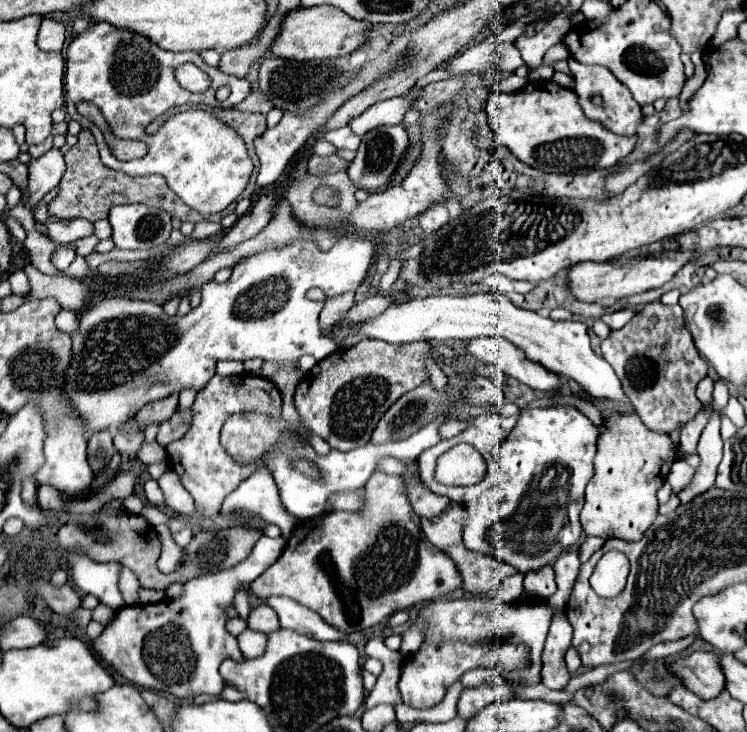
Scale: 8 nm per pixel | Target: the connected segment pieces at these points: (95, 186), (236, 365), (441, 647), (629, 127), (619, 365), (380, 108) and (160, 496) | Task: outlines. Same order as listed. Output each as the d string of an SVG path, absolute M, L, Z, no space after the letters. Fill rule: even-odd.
M88 129L80 131L78 143L64 153L64 161L66 161L66 171L64 171L64 177L58 185L60 191L48 205L50 215L58 215L62 219L82 217L82 219L88 219L94 223L98 219L106 219L112 205L144 203L150 207L164 209L166 213L170 213L172 217L178 217L182 221L198 223L202 219L214 219L214 217L202 217L198 211L194 211L186 203L182 203L182 199L176 197L176 193L172 193L168 189L164 177L160 177L160 175L130 177L130 175L124 175L122 171L114 171L114 169L108 169L106 165L102 165L96 141Z
M220 361L218 365L216 365L216 373L218 375L238 375L238 373L242 373L244 371L244 365L242 365L242 361Z
M440 641L436 645L432 643L422 643L422 647L412 653L412 657L408 655L404 659L404 667L398 679L398 691L402 695L402 701L414 709L430 709L434 705L438 705L448 687L454 685L466 671L476 669L476 667L500 667L502 671L516 671L516 669L524 669L530 665L530 647L528 645L514 645L514 643L500 643L500 645L490 645L490 643L466 643L466 641Z
M568 59L568 67L570 67L570 73L574 75L574 81L578 83L576 93L584 101L584 113L586 113L586 117L600 121L602 125L606 125L614 133L634 135L636 133L636 125L642 119L642 113L640 113L640 105L632 99L632 93L628 91L628 87L622 85L616 77L612 77L612 73L608 73L606 67L600 67L600 65L582 65L582 63L574 61L574 59ZM594 93L600 93L602 105L590 105L588 103L588 99Z
M654 301L652 305L640 307L640 311L632 317L628 325L624 325L620 331L612 331L608 339L602 341L602 357L612 365L614 373L622 381L622 391L628 397L628 401L634 405L640 419L650 425L650 429L670 433L678 425L684 425L700 411L700 401L696 397L696 385L700 379L708 375L708 365L704 357L698 353L698 349L692 345L690 333L684 329L684 317L680 305L662 305L660 301Z
M402 97L380 101L376 105L368 107L360 117L354 117L348 123L348 127L352 129L352 133L362 137L370 129L376 129L376 127L382 127L382 125L402 123L402 117L408 111L408 107L410 107L410 99L402 99Z
M154 479L148 481L148 483L144 483L144 497L146 497L146 501L150 505L156 505L156 507L164 507L166 505L164 493L162 493L158 481L154 481Z

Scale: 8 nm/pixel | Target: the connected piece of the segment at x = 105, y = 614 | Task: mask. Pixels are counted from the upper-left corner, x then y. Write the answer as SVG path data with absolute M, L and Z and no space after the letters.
M100 603L98 604L98 607L94 609L92 619L94 619L94 621L98 621L98 623L102 623L102 625L108 625L108 623L110 623L110 621L113 619L114 615L114 610Z

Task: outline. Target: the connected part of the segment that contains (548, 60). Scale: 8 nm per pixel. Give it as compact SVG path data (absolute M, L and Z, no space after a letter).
M558 43L547 50L542 63L545 66L552 66L552 63L559 60L566 60L569 56L567 48L563 44Z

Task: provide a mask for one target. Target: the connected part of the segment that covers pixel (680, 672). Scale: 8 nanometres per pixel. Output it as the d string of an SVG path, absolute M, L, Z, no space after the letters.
M694 651L686 657L678 657L666 669L678 677L686 689L702 699L716 697L716 693L724 689L724 675L718 667L716 653Z

